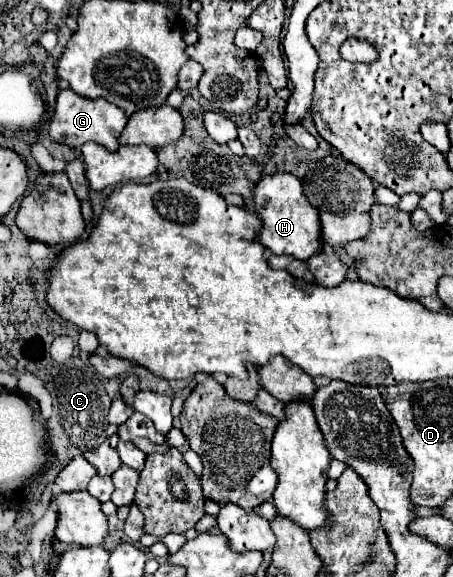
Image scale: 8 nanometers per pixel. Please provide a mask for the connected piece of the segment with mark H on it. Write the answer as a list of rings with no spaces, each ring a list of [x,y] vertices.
[[[272,174],[264,176],[254,186],[256,212],[262,218],[264,226],[258,232],[258,240],[272,250],[274,254],[290,254],[298,260],[306,260],[312,254],[320,254],[324,250],[324,238],[320,236],[320,214],[308,202],[302,180],[294,174]]]

